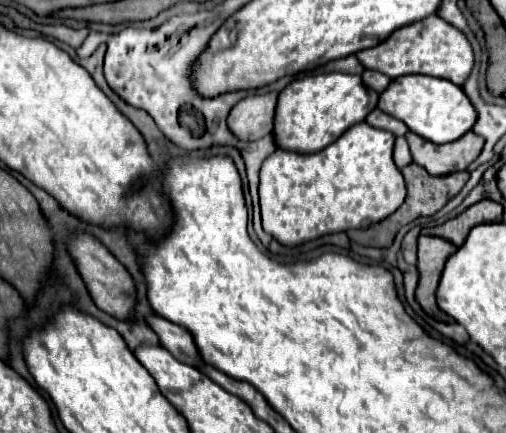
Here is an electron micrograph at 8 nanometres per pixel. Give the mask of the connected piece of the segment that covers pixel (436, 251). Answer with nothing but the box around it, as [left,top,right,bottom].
[415,236,457,322]

